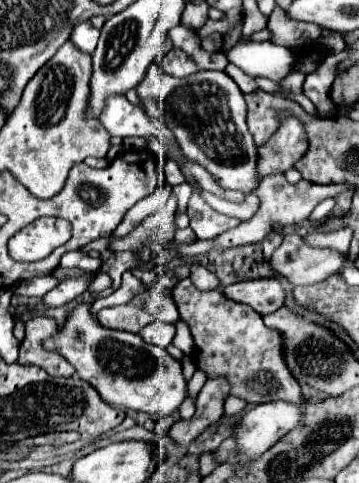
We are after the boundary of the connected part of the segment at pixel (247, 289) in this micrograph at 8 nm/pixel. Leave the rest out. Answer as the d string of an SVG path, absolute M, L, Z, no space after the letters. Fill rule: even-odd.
M253 278L223 288L223 294L239 304L251 306L261 316L279 310L285 304L285 290L277 278Z

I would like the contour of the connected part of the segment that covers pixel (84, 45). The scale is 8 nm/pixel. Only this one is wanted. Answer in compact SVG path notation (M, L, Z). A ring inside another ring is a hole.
M79 24L77 28L73 28L73 36L69 38L77 48L81 48L83 52L93 54L97 40L99 40L99 30L93 28L93 24Z

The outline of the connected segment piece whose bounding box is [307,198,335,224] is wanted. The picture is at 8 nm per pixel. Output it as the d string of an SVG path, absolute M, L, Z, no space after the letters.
M327 198L327 200L323 200L321 204L317 204L317 208L311 212L311 216L307 218L309 222L313 222L313 224L317 224L317 222L323 222L323 220L327 220L327 216L329 216L329 212L333 210L333 206L335 206L335 202L333 202L333 198Z

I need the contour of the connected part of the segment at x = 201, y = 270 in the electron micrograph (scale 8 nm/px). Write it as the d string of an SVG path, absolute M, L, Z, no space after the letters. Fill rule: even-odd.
M193 262L193 264L191 264L191 280L193 280L193 284L195 284L197 288L201 288L201 290L213 290L213 288L221 290L221 288L223 288L223 286L219 284L219 280L217 280L201 262Z

